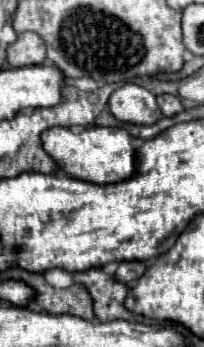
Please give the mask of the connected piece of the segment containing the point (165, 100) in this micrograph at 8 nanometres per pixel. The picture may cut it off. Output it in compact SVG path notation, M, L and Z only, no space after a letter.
M169 93L167 95L157 95L157 105L161 107L161 111L163 111L165 117L173 117L173 115L177 115L177 113L183 111L181 101L175 95L169 95Z

